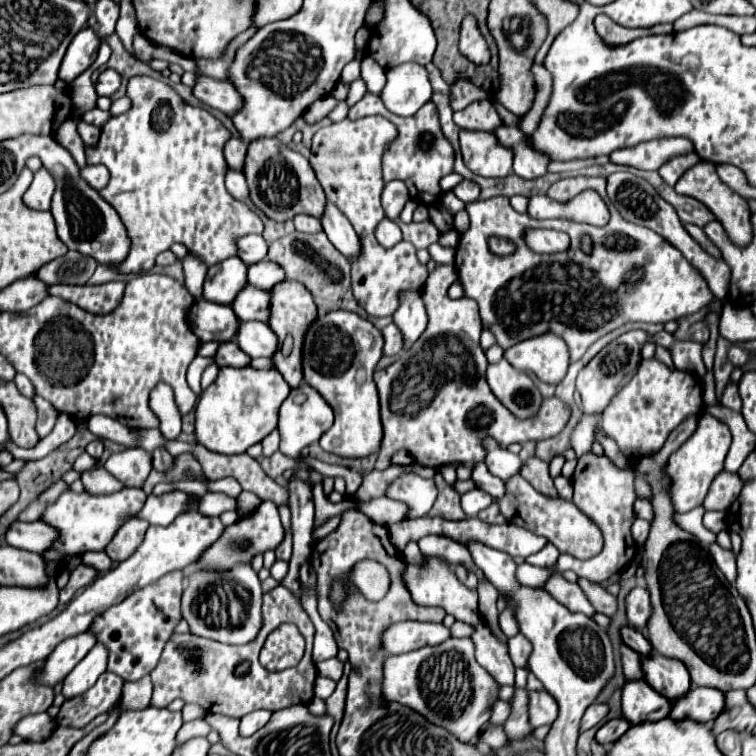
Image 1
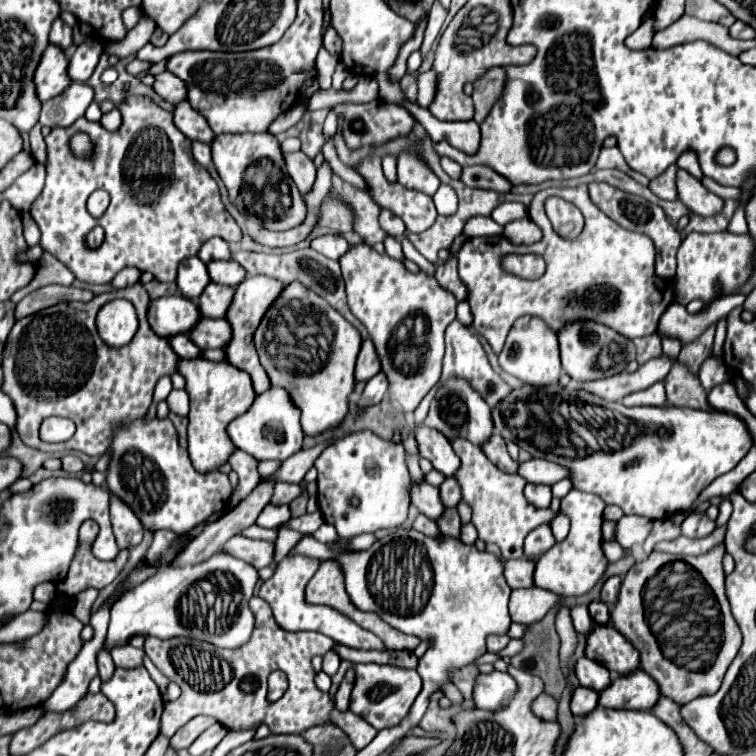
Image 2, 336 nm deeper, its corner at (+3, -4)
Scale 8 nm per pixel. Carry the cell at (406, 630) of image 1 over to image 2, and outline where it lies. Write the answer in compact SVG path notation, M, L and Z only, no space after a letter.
M286 556L274 570L272 578L262 582L258 596L262 600L266 600L272 608L274 620L276 624L286 630L286 632L302 632L302 630L312 630L312 632L322 632L326 636L330 636L336 644L348 646L348 648L358 648L358 650L384 650L382 640L378 640L378 636L374 636L372 632L360 628L358 624L354 624L350 618L342 616L340 612L326 608L326 606L310 606L304 602L304 588L310 582L310 578L316 574L320 566L320 560L316 558L308 558L308 556Z

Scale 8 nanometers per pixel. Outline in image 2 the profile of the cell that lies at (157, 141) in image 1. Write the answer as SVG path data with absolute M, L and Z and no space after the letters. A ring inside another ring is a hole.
M126 96L126 100L118 106L118 110L122 112L122 126L116 132L96 130L96 126L100 128L100 124L88 122L86 118L78 118L72 126L54 128L44 138L46 186L30 208L30 214L42 234L40 246L44 252L50 252L62 264L66 264L80 282L108 284L126 266L138 268L140 272L150 272L158 282L174 282L178 264L184 258L196 256L198 248L208 238L220 236L222 240L234 244L240 242L242 232L234 222L234 218L226 212L220 200L218 184L212 180L206 168L194 162L190 152L190 140L182 136L182 132L178 132L170 112L156 106L146 96ZM76 132L84 132L90 136L92 142L90 158L78 158L72 154L70 138ZM96 188L102 188L110 194L110 206L100 220L90 216L90 212L86 210L86 200ZM94 226L102 226L106 236L100 248L88 250L84 246L84 238Z

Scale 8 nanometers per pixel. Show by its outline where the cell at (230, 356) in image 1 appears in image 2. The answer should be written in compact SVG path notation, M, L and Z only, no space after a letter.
M178 334L178 336L170 336L168 338L170 348L174 350L174 354L178 358L198 358L200 350L192 344L192 340L186 334Z

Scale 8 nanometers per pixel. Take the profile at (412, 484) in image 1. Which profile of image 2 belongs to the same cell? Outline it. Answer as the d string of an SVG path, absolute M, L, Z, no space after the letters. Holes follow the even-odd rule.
M360 430L352 432L340 440L336 440L332 446L328 446L320 458L314 462L318 470L318 508L328 524L332 524L342 538L352 538L364 532L376 532L382 528L394 528L400 526L408 516L410 496L408 496L408 468L404 462L404 446L394 444L390 440L382 440L372 430ZM356 496L360 500L358 506L350 506L350 498Z

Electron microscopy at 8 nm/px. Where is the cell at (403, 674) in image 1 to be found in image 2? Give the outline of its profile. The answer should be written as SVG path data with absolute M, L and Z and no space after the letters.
M356 664L354 672L356 678L350 694L350 712L362 716L376 730L400 724L400 720L408 714L408 708L412 706L414 698L422 690L422 678L418 676L416 670L404 670L380 664Z

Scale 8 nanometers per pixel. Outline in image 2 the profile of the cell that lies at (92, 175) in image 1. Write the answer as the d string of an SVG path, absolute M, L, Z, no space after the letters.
M34 126L30 130L30 146L32 146L32 156L36 162L44 164L46 162L46 144L44 144L44 136L40 132L40 126Z

